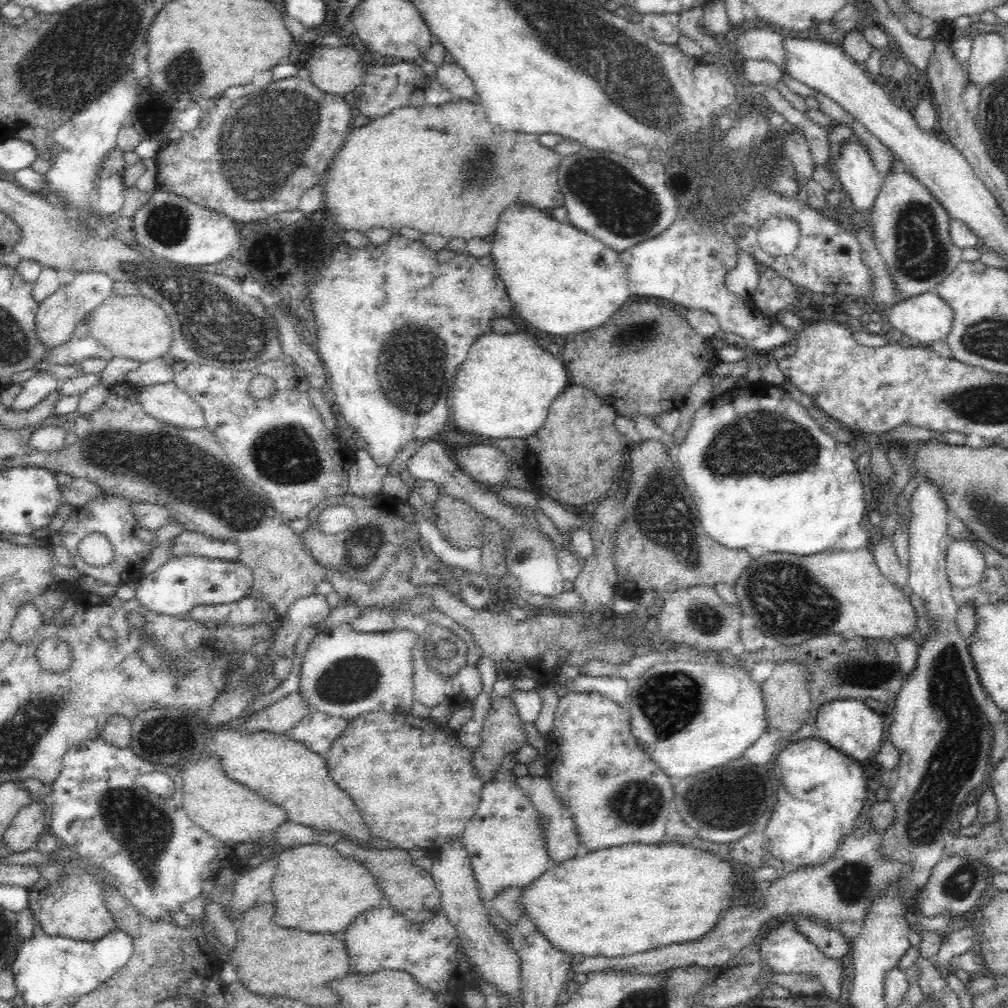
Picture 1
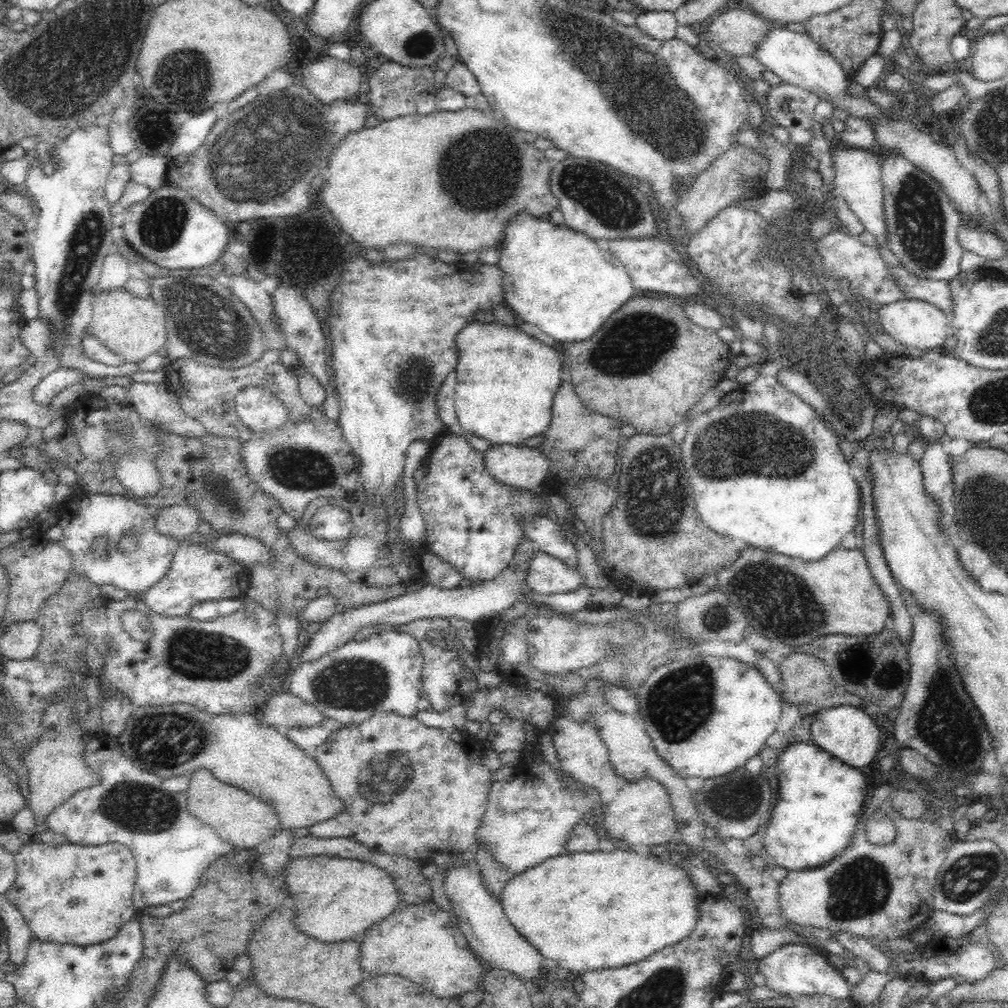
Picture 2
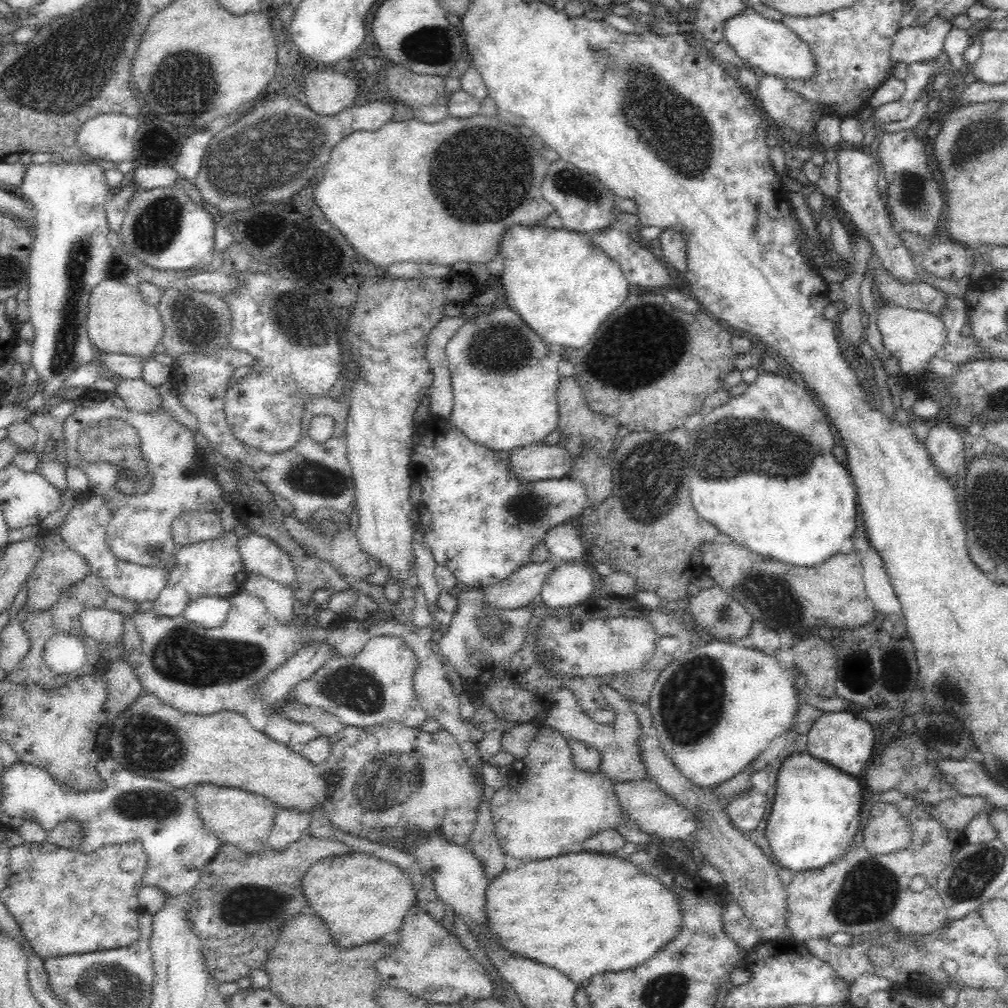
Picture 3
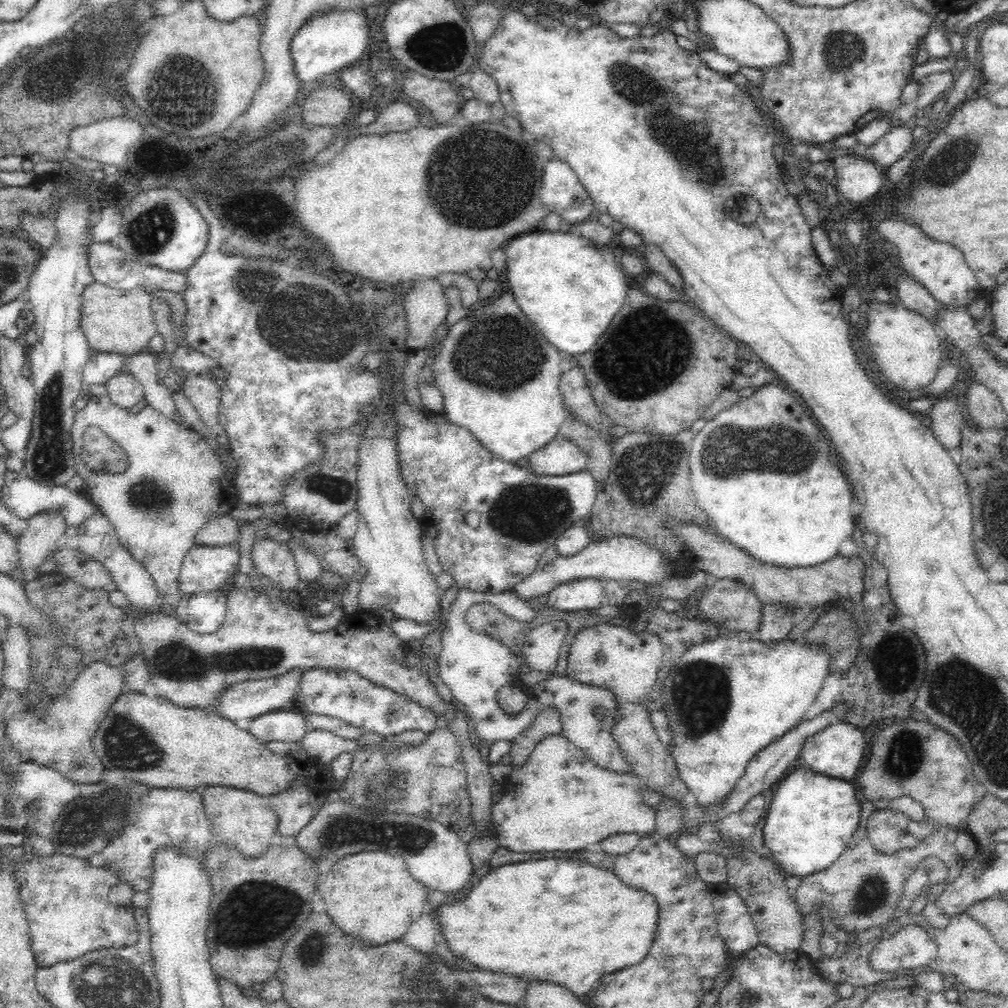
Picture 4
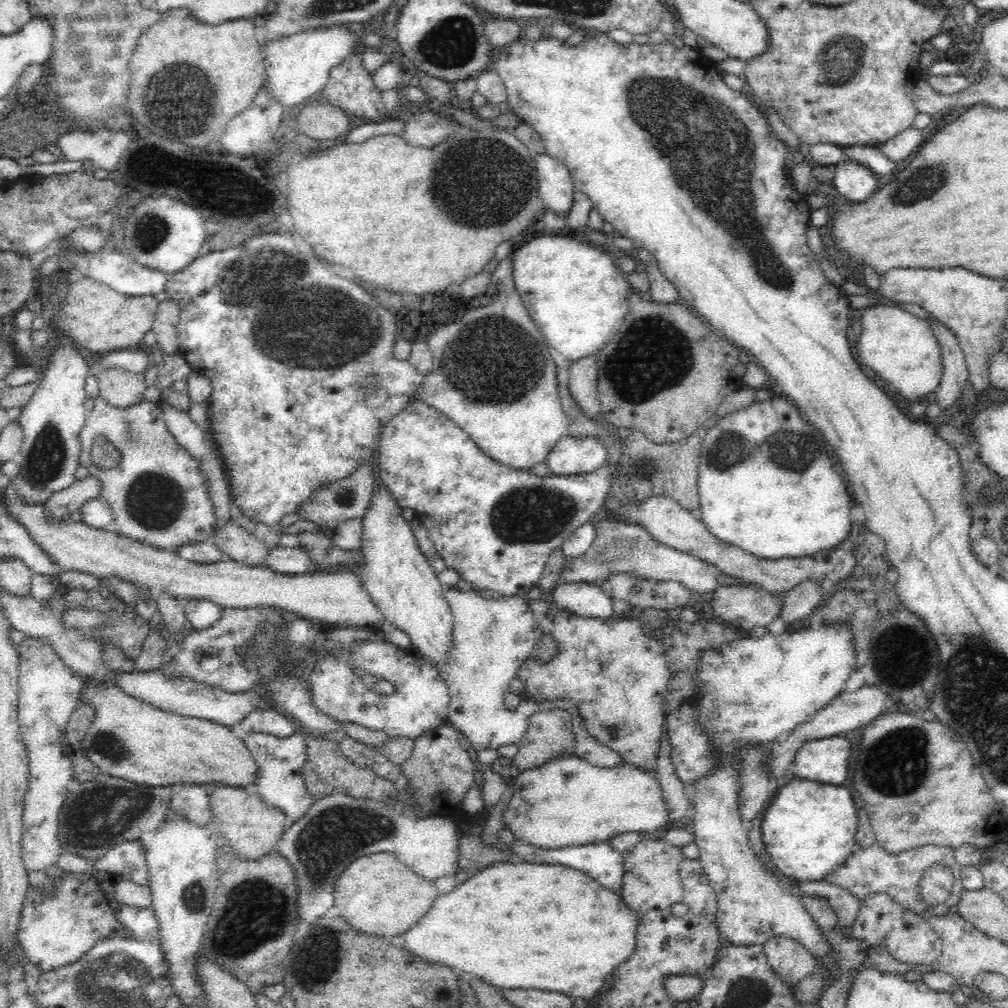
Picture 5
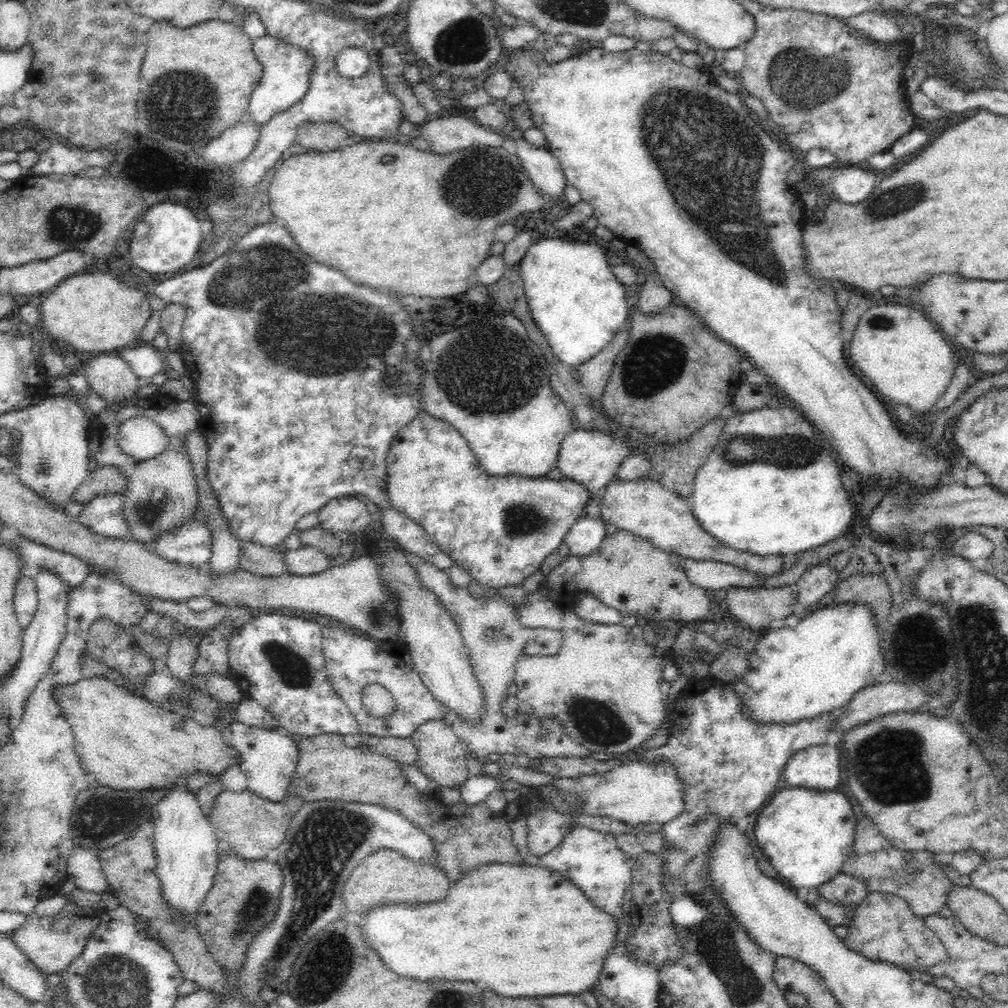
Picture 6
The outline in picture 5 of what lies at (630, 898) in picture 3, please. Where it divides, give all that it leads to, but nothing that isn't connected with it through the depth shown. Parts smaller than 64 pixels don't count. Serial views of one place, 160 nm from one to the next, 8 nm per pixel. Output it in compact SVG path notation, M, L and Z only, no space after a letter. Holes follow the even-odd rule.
M516 860L514 862L492 863L482 871L474 872L471 878L468 878L463 884L456 885L450 892L439 894L434 900L430 912L426 912L426 916L422 916L418 920L418 924L414 924L414 928L410 928L398 936L402 938L401 948L406 952L410 951L410 955L414 955L422 961L426 960L424 963L430 962L430 964L460 968L462 972L480 976L484 982L492 984L497 989L522 988L522 990L528 990L528 988L538 988L538 990L548 992L559 992L576 999L596 996L600 992L600 988L606 985L614 969L628 960L628 956L634 951L636 926L638 926L638 913L629 909L620 895L610 890L606 892L606 888L602 888L598 882L590 880L586 874L576 872L574 868Z

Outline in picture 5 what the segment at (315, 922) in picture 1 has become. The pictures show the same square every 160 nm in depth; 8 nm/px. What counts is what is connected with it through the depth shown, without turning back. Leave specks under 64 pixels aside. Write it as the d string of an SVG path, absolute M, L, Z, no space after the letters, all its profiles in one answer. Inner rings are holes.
M378 852L354 860L342 872L333 895L334 913L342 916L354 930L382 934L380 937L390 940L406 932L406 928L412 928L432 908L439 889L436 882L418 876L391 852Z

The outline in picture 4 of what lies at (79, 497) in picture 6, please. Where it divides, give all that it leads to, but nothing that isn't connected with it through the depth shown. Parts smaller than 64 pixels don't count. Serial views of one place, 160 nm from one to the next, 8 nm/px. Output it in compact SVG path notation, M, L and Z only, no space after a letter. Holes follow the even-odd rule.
M44 510L26 521L26 530L17 538L19 565L22 569L30 567L38 570L44 558L65 541L67 522L59 510Z

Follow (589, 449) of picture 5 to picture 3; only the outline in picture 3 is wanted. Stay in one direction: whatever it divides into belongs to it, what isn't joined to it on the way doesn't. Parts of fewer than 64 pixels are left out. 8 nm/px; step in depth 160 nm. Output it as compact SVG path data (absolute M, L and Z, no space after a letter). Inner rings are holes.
M532 443L512 451L510 469L520 480L550 480L569 476L575 464L571 454L559 443Z

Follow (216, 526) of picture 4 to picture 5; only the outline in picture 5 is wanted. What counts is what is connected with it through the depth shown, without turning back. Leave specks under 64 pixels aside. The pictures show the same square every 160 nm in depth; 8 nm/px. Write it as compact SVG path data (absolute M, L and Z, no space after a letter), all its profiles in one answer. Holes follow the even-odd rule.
M233 520L213 534L211 540L229 560L252 566L267 566L265 560L270 549L264 541L258 540Z

